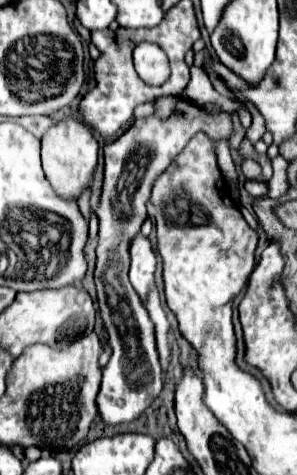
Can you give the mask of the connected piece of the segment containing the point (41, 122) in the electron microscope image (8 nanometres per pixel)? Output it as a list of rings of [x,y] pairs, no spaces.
[[[24,116],[24,118],[16,118],[16,122],[22,124],[24,128],[28,128],[38,140],[42,140],[42,136],[44,136],[44,132],[46,132],[48,128],[52,128],[52,126],[58,124],[58,122],[56,122],[54,118],[50,118],[50,116]]]

